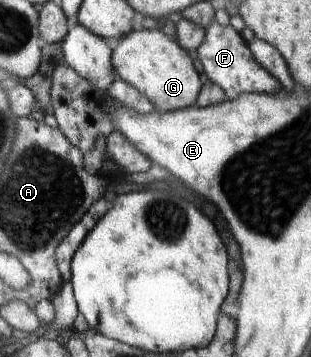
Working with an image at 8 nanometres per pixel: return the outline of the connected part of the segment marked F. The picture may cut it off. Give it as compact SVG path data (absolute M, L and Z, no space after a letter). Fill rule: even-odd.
M214 18L204 29L203 42L197 49L198 58L209 82L214 82L224 90L225 99L234 99L243 93L274 95L283 90L282 84L257 62L247 41L231 25L221 25Z

